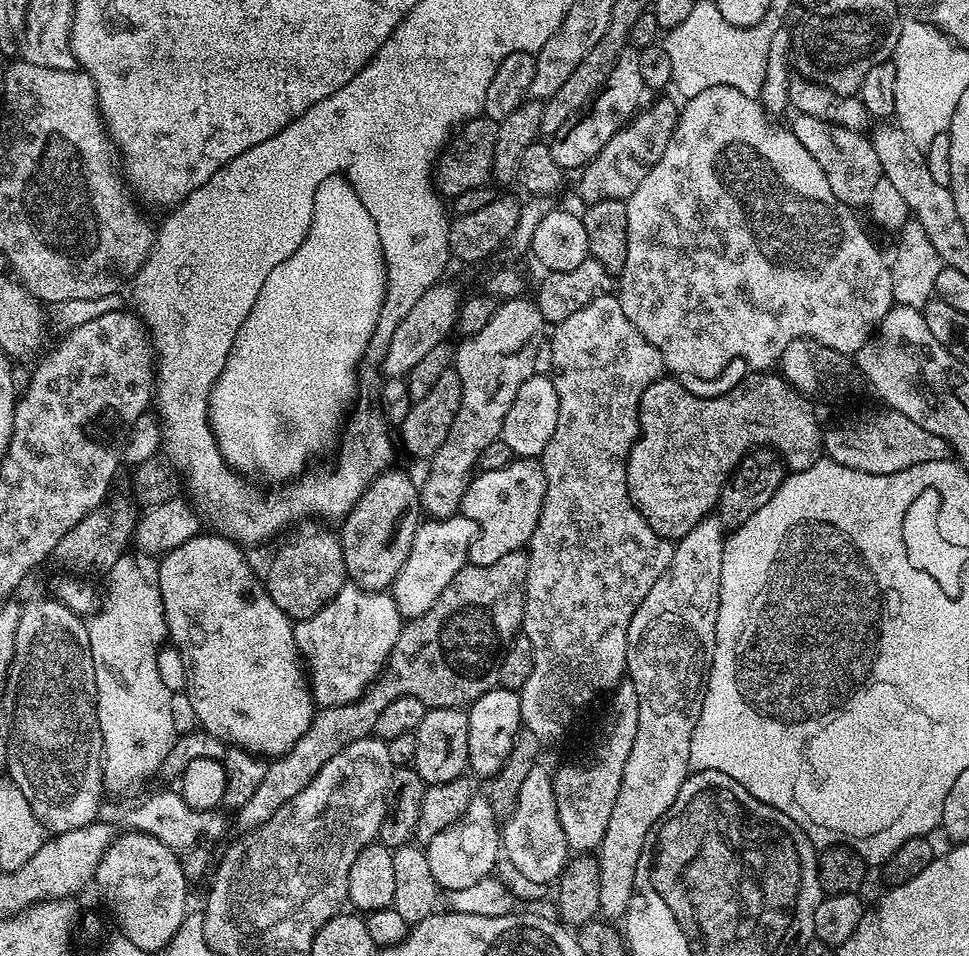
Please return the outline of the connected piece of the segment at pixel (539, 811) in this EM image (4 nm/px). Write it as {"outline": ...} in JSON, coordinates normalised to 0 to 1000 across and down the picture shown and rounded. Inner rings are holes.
{"outline":[[[554,797],[550,804],[547,805],[547,810],[543,811],[543,816],[539,820],[538,826],[535,827],[534,839],[518,862],[519,894],[524,896],[526,902],[535,908],[536,913],[543,914],[548,922],[562,927],[569,926],[569,921],[571,924],[577,917],[588,899],[586,878],[580,868],[580,860],[576,856],[574,827],[570,817],[571,813],[568,811],[568,808],[566,812],[564,805],[560,803],[560,798]]]}

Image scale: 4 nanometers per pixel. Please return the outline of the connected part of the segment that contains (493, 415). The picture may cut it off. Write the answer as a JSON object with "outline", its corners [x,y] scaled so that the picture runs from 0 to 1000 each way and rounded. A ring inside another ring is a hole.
{"outline":[[[521,313],[497,345],[474,357],[469,384],[477,395],[477,421],[469,446],[460,454],[460,462],[441,482],[442,499],[431,510],[434,532],[451,545],[461,544],[476,535],[483,506],[492,493],[491,484],[496,484],[506,462],[517,459],[522,433],[535,408],[539,408],[539,400],[554,392],[553,376],[557,363],[563,360],[563,336],[554,317],[541,313]]]}

